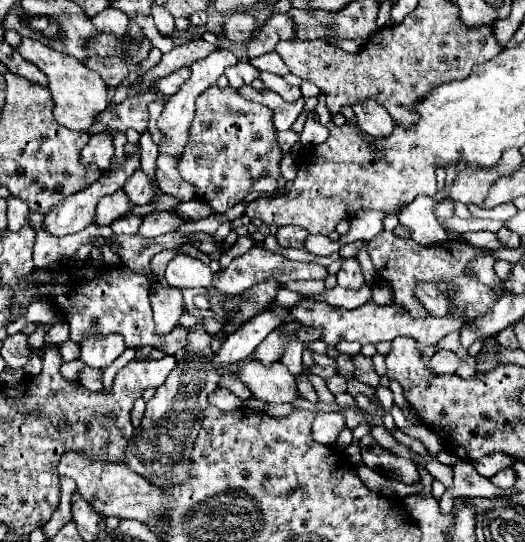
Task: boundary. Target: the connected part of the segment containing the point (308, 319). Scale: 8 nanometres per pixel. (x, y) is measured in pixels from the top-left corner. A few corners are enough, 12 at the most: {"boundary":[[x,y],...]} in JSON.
{"boundary":[[310,298],[292,308],[322,340],[378,344],[404,334],[436,344],[466,324],[462,308],[414,318],[396,304],[354,310]]}

